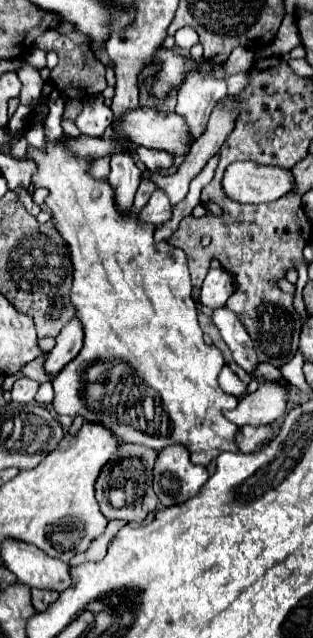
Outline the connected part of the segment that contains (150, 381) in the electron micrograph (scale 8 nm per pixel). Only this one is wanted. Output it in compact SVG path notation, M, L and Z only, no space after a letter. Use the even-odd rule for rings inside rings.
M60 136L58 140L46 140L46 148L40 150L40 148L32 148L28 146L28 154L26 158L36 162L36 174L32 176L32 184L34 188L46 188L50 194L46 196L46 206L52 214L52 222L56 226L56 230L60 232L62 240L68 244L68 250L70 250L70 260L72 260L72 290L70 290L70 300L76 308L76 316L82 324L82 330L84 330L84 348L80 350L80 354L64 366L64 372L60 372L52 386L54 386L54 400L52 400L52 408L56 410L56 414L70 414L70 416L82 416L86 422L94 422L94 424L102 424L104 428L108 428L120 442L130 442L130 444L142 444L142 446L148 446L148 448L154 448L154 450L162 450L170 444L176 442L184 442L188 440L186 448L190 450L190 458L194 464L204 464L208 466L210 460L218 458L222 452L238 452L238 446L234 442L234 434L238 432L236 424L228 422L224 416L222 416L222 410L226 408L234 408L238 404L238 398L226 394L220 390L218 386L218 372L220 368L224 366L224 358L220 354L220 350L216 346L208 346L204 344L202 340L202 330L198 326L198 318L196 318L196 304L192 300L192 284L190 284L190 274L188 274L188 266L186 266L186 256L180 248L174 248L172 244L168 244L168 240L162 240L162 242L154 242L154 232L156 232L156 226L154 224L142 224L138 220L138 214L134 210L130 212L122 212L116 202L114 202L114 192L110 188L110 184L106 182L106 178L102 180L96 180L90 176L90 166L92 166L92 160L90 158L80 158L76 156L70 148L68 148L68 136ZM94 362L126 362L130 366L130 374L128 376L128 404L126 402L116 402L116 396L112 396L112 404L100 404L100 406L90 406L84 398L84 372L90 364Z

